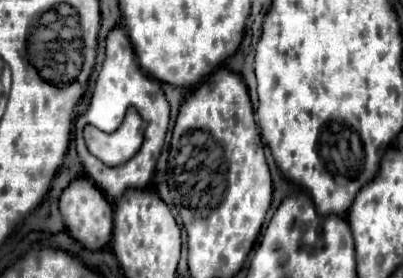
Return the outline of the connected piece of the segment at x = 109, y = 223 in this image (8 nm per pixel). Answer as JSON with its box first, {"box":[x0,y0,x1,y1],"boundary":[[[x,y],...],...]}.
{"box":[59,177,113,249],"boundary":[[[75,177],[69,187],[61,193],[59,199],[59,211],[63,215],[65,227],[79,243],[83,243],[87,249],[101,249],[111,239],[113,231],[113,209],[107,197],[99,191],[99,187],[89,177]]]}

